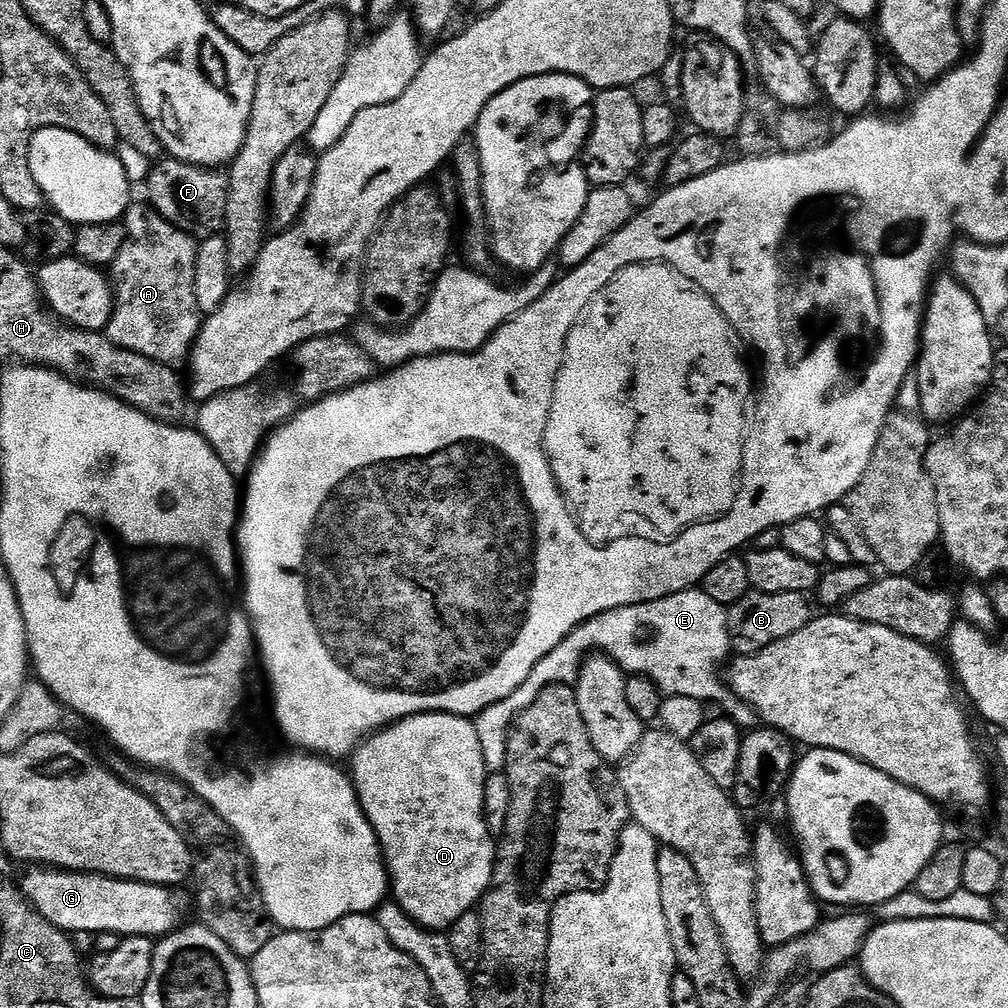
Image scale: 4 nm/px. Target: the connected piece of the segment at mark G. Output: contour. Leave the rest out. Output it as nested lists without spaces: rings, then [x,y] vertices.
[[[36,866],[24,876],[24,881],[19,881],[18,887],[28,899],[29,905],[36,909],[46,922],[58,926],[63,932],[77,934],[76,932],[113,932],[121,938],[125,936],[150,936],[163,938],[170,932],[175,932],[189,919],[188,904],[190,908],[190,896],[176,886],[165,886],[162,884],[143,884],[137,880],[118,880],[114,876],[99,876],[97,872],[66,872],[49,868],[47,866]]]

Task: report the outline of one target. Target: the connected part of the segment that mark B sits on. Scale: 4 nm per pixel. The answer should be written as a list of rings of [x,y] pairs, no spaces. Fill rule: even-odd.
[[[749,592],[744,599],[727,609],[728,637],[732,643],[732,652],[736,656],[749,656],[766,650],[766,646],[774,646],[774,642],[782,642],[782,638],[790,638],[790,634],[798,634],[798,630],[802,630],[802,626],[806,626],[814,618],[814,611],[808,605],[808,600],[809,597],[803,592]]]

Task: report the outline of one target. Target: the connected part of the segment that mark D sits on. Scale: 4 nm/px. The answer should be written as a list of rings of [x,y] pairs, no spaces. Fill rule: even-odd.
[[[421,712],[418,716],[408,716],[405,720],[398,720],[394,724],[388,725],[386,728],[380,729],[379,732],[372,733],[361,743],[360,747],[355,752],[351,753],[350,761],[352,760],[352,768],[350,767],[350,775],[352,777],[352,784],[356,788],[356,797],[360,799],[362,810],[366,814],[366,818],[370,822],[370,826],[374,830],[374,834],[378,838],[380,847],[384,854],[384,866],[388,869],[388,879],[390,881],[390,892],[394,897],[395,903],[402,906],[402,910],[412,919],[416,924],[421,927],[431,929],[435,933],[443,933],[445,930],[451,928],[454,922],[458,922],[458,918],[468,915],[479,905],[480,901],[484,899],[484,893],[492,887],[492,863],[496,860],[496,844],[494,838],[486,830],[486,822],[484,821],[484,787],[490,775],[486,762],[482,758],[482,745],[478,743],[478,730],[475,723],[466,716],[452,716],[448,712]]]

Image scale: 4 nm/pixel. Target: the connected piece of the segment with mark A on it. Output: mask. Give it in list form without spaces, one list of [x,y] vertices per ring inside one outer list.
[[[129,203],[122,217],[124,241],[118,258],[110,266],[110,279],[114,289],[112,317],[106,329],[110,342],[142,354],[159,364],[180,366],[192,355],[192,343],[200,332],[202,313],[194,294],[194,270],[196,269],[197,241],[187,232],[178,230],[147,203]]]

